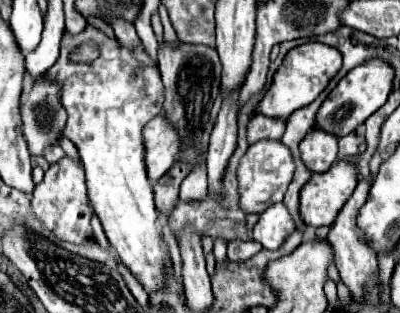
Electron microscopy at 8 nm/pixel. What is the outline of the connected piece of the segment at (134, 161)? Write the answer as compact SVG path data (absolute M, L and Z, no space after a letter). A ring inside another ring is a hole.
M93 26L79 34L63 32L59 60L45 72L49 82L59 86L59 100L67 112L63 134L77 146L85 166L89 200L99 216L111 248L119 260L137 276L147 292L163 284L167 244L161 234L159 212L153 202L153 188L145 170L143 128L163 110L165 88L153 60L143 44L125 48L119 40L107 38ZM81 42L97 42L101 56L89 64L71 64L69 52Z

